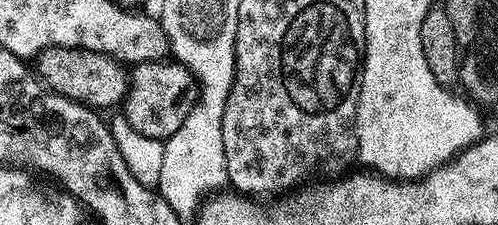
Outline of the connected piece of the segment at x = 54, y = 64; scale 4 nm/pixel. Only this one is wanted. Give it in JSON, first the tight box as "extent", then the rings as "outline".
{"extent":[34,48,129,110],"outline":[[[48,48],[40,53],[34,68],[51,91],[93,110],[112,108],[116,103],[117,107],[128,95],[129,69],[115,56],[107,56],[104,52],[85,48]]]}

